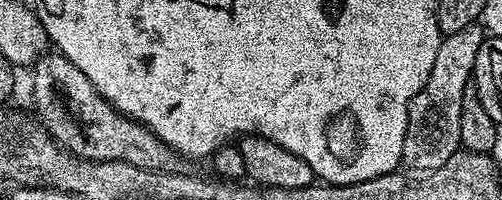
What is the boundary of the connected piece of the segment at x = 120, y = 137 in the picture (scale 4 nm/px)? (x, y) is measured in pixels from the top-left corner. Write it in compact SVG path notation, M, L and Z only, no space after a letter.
M45 53L31 68L32 103L36 106L35 118L58 146L90 161L126 161L144 171L184 171L185 160L167 147L148 127L127 119L115 111L90 85L90 77L78 69L64 55Z

